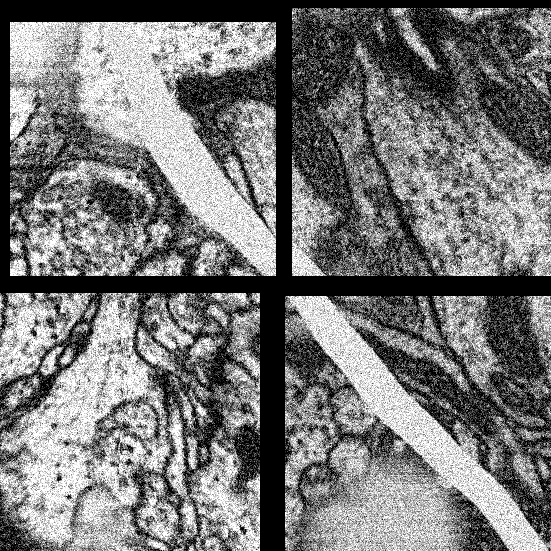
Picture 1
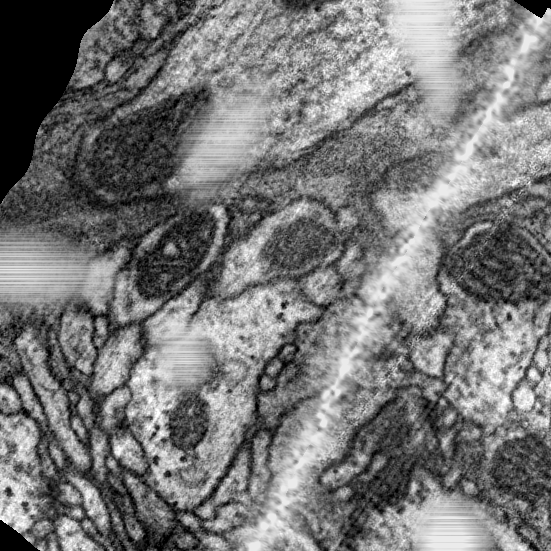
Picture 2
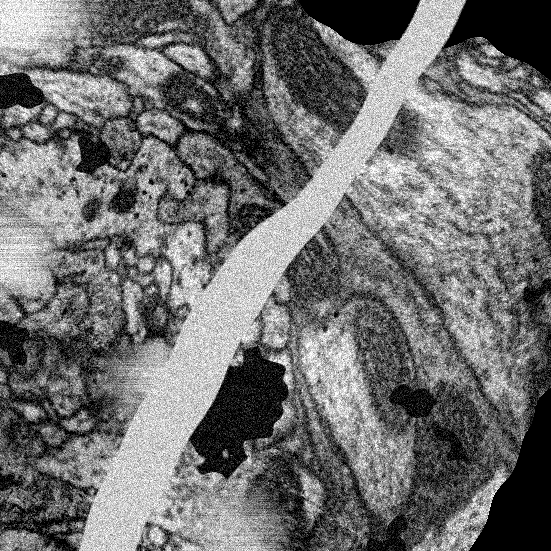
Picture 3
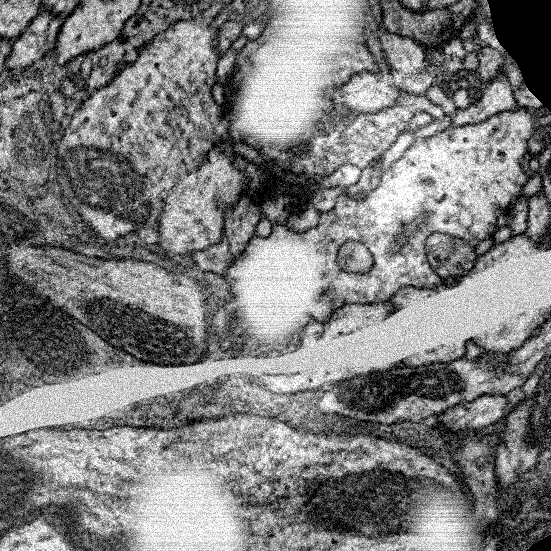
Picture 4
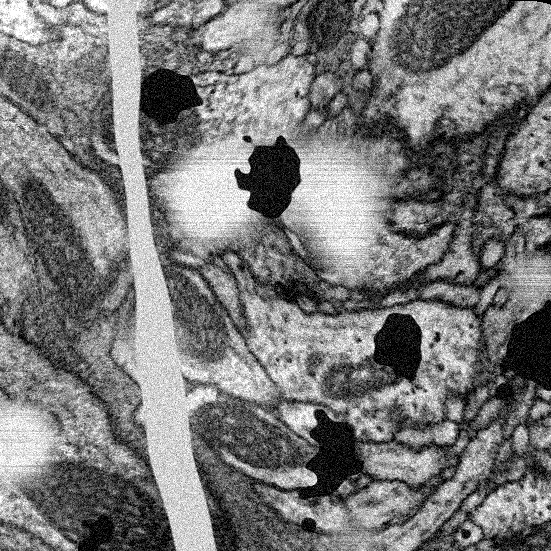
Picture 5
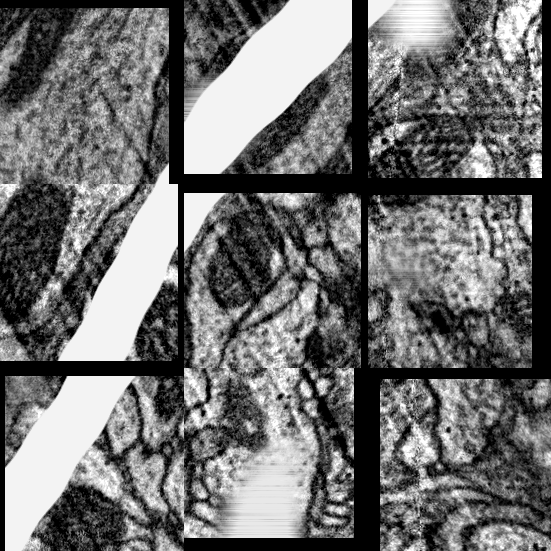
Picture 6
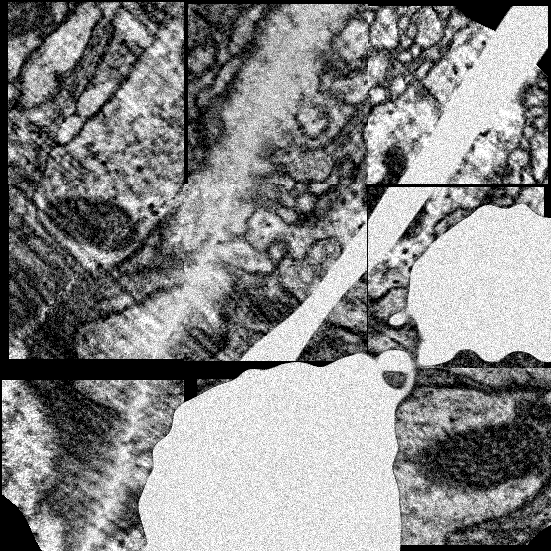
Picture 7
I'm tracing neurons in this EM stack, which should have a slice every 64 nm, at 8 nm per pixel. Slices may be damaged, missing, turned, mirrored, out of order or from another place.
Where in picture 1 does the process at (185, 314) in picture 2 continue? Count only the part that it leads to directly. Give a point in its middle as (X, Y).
(348, 459)

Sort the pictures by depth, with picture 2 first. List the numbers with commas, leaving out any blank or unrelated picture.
2, 5, 6, 4, 3, 7, 1

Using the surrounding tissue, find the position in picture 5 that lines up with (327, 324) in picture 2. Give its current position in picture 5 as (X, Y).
(242, 259)

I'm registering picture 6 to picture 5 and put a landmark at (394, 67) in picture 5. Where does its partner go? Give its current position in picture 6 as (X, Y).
(549, 400)

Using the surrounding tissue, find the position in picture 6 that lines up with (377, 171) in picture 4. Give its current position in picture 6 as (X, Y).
(313, 410)

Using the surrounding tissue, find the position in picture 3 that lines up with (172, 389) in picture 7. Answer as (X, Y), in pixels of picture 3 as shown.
(400, 337)

